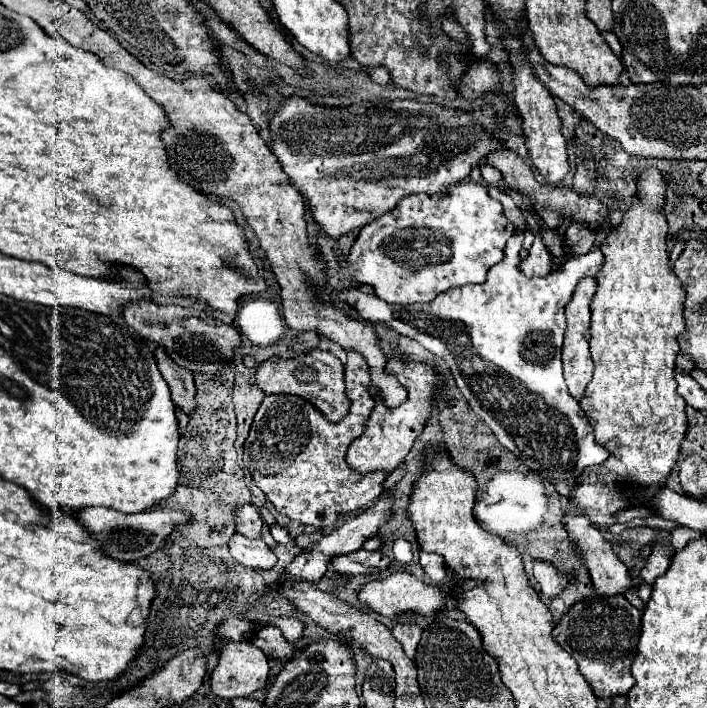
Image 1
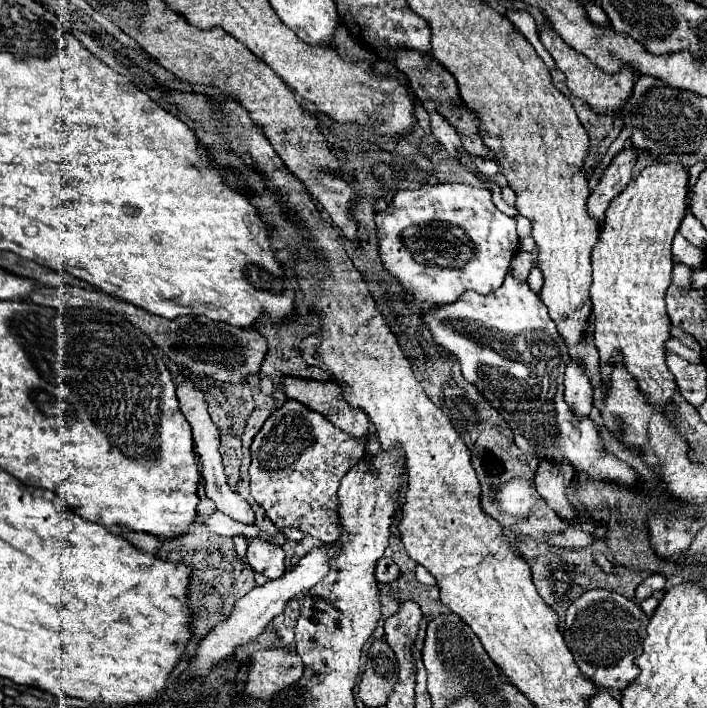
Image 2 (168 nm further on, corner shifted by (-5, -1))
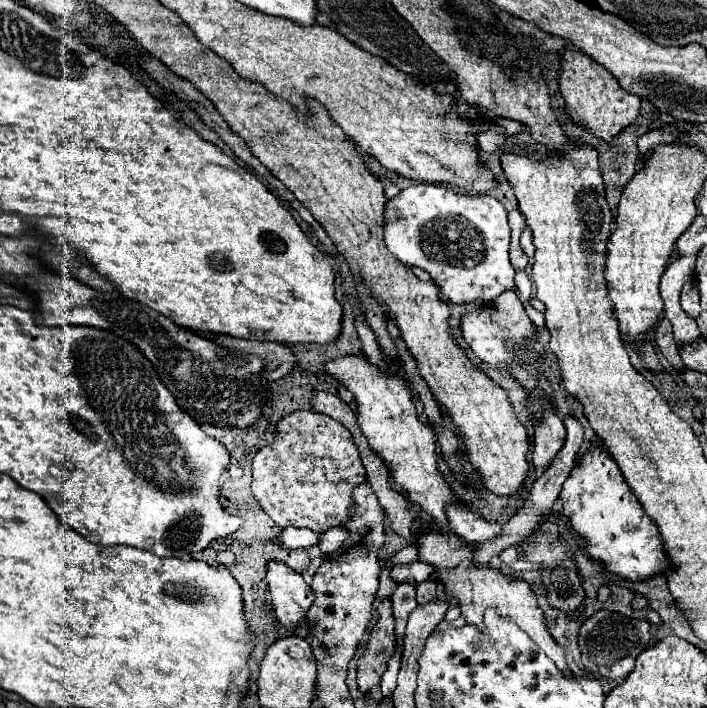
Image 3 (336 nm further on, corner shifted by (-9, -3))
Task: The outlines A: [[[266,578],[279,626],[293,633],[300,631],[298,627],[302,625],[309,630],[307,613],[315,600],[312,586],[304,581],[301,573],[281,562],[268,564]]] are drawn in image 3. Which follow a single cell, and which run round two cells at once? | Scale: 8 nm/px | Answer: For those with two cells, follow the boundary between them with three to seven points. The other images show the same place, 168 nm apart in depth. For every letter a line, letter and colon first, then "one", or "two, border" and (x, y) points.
A: one

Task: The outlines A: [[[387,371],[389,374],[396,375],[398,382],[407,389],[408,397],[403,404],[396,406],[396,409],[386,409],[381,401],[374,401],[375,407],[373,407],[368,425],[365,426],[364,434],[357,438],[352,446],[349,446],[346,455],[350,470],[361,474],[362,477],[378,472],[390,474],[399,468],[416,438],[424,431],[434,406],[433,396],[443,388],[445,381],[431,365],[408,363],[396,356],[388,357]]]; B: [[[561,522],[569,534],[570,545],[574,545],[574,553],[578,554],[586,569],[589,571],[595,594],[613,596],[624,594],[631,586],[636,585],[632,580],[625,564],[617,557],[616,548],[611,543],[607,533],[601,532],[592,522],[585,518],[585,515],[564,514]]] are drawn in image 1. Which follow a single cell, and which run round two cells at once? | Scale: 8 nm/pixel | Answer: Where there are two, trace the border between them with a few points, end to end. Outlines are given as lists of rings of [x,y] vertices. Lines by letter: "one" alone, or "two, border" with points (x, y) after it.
A: one
B: one

